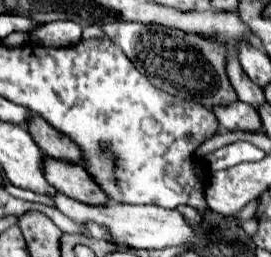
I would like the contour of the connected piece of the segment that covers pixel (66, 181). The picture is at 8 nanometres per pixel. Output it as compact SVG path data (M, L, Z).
M45 157L43 169L47 175L47 181L63 195L87 203L87 205L103 205L107 203L107 193L87 175L85 167L73 165L67 161L57 161L51 157Z

